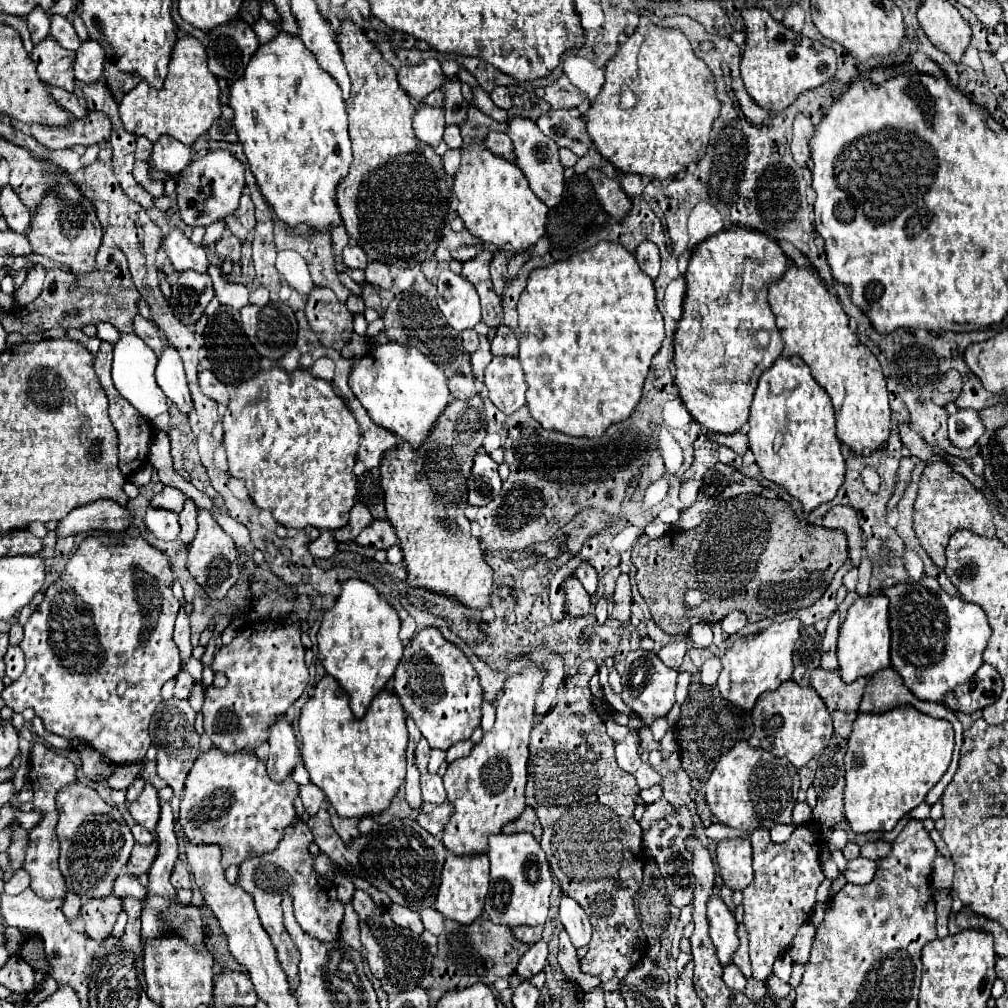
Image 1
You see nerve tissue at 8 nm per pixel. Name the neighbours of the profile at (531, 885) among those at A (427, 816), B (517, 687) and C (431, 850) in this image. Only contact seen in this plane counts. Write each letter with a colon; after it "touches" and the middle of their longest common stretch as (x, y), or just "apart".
A: apart
B: touches (488, 839)
C: apart

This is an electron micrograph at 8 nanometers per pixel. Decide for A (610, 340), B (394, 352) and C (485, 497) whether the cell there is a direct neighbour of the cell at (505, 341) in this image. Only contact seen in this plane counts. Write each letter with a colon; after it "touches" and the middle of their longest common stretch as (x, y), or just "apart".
A: touches (518, 342)
B: apart
C: apart

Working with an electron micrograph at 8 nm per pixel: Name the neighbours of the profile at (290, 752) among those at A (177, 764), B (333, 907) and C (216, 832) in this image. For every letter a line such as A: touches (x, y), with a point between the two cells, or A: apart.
A: apart
B: apart
C: touches (272, 778)

